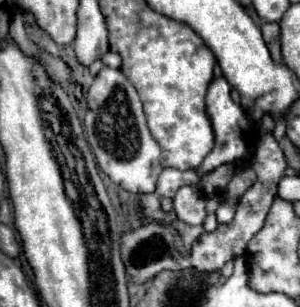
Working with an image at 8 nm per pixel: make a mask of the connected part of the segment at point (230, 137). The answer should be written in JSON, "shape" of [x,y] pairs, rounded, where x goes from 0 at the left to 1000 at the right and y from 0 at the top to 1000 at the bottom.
{"shape":[[[747,251],[713,257],[700,270],[693,303],[687,303],[687,368],[700,381],[707,427],[713,427],[713,479],[687,505],[687,518],[673,524],[673,537],[653,550],[653,564],[680,570],[680,564],[713,557],[733,537],[840,518],[840,505],[853,498],[853,466],[867,453],[867,427],[860,427],[853,401],[820,375],[820,362],[807,355],[807,342],[793,342],[793,336],[773,329],[773,316],[767,316],[767,277],[760,277],[760,264]]]}

